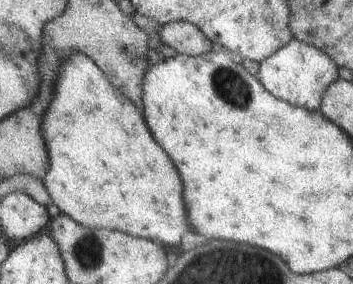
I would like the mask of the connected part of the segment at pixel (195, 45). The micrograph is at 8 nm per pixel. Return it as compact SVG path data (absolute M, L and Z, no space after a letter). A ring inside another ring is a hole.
M191 22L161 24L159 36L167 46L187 56L201 56L213 48L213 42Z

